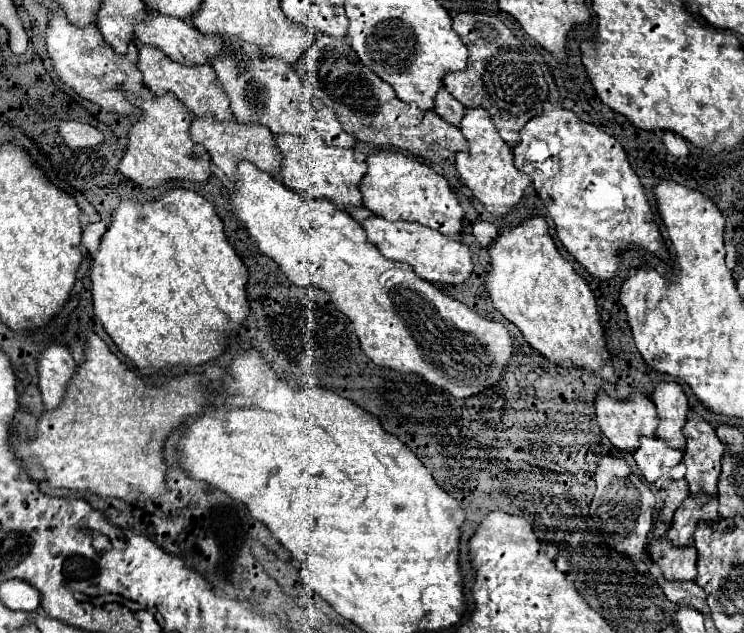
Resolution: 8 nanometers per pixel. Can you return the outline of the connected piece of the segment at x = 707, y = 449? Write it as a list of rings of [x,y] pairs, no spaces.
[[[694,411],[684,425],[686,437],[686,453],[684,463],[688,467],[686,481],[694,495],[706,495],[708,499],[718,495],[718,475],[722,467],[724,445],[716,437],[716,431],[710,423],[700,421]]]

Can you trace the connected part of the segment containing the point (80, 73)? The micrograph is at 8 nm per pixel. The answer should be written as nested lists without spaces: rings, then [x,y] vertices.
[[[56,11],[50,17],[50,25],[46,31],[46,43],[48,43],[48,55],[54,63],[58,77],[68,87],[72,87],[82,99],[88,99],[118,117],[138,115],[138,107],[134,107],[124,97],[124,93],[144,91],[142,73],[138,69],[138,47],[134,43],[130,43],[128,53],[124,57],[114,55],[112,47],[104,41],[96,25],[76,27],[64,17],[62,11]]]

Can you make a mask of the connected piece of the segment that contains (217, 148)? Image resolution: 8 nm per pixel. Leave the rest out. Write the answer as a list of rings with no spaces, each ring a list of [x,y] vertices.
[[[200,117],[200,119],[194,119],[190,133],[196,143],[204,145],[210,151],[212,163],[216,167],[220,167],[230,181],[238,181],[238,173],[236,173],[238,161],[250,161],[260,171],[266,171],[270,175],[278,175],[278,171],[282,167],[282,153],[278,151],[278,147],[274,147],[274,137],[268,127],[216,121],[214,117]]]

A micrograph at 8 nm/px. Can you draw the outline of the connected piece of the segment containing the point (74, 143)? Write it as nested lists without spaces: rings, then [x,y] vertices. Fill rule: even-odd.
[[[70,121],[70,123],[62,123],[62,135],[64,135],[64,141],[68,147],[72,149],[86,149],[86,147],[94,147],[98,145],[104,135],[92,127],[92,125],[86,125],[86,123],[78,123],[78,121]]]

